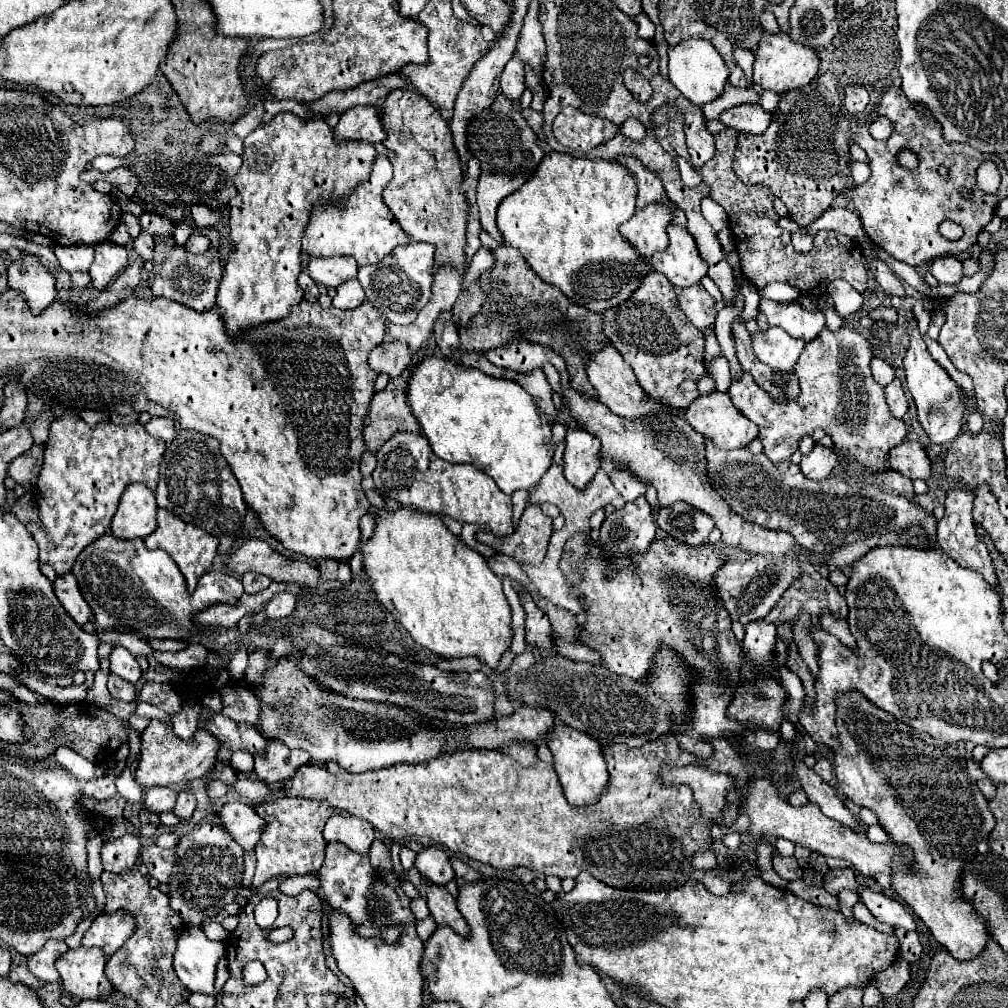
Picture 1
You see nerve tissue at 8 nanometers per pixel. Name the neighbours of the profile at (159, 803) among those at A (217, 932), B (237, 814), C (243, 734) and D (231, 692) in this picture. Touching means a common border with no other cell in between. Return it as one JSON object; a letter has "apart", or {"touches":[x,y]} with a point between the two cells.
{"A":"apart","B":"apart","C":"apart","D":"apart"}

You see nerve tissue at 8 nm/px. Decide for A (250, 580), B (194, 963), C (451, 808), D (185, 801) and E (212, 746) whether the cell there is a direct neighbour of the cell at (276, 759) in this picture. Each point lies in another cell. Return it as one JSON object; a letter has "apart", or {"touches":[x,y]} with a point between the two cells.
{"A":"apart","B":"apart","C":{"touches":[297,769]},"D":"apart","E":"apart"}

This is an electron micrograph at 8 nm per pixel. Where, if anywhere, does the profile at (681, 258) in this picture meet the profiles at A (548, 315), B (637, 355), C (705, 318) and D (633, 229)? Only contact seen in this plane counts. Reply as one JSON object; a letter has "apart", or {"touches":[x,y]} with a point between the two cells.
{"A":"apart","B":{"touches":[664,277]},"C":{"touches":[686,287]},"D":{"touches":[667,242]}}

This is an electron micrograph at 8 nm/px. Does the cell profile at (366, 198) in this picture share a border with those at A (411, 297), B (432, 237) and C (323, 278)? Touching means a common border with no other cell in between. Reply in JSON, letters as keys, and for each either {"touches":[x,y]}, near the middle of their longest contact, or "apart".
{"A":{"touches":[385,255]},"B":{"touches":[388,206]},"C":{"touches":[337,256]}}

